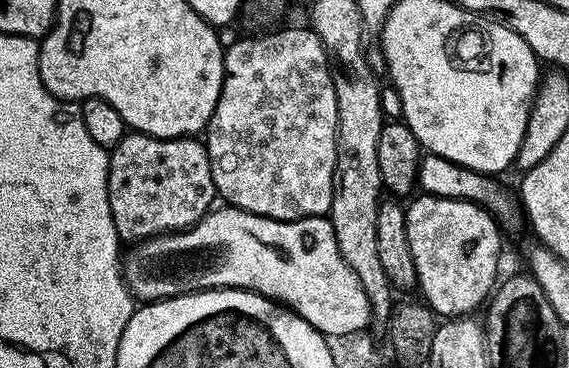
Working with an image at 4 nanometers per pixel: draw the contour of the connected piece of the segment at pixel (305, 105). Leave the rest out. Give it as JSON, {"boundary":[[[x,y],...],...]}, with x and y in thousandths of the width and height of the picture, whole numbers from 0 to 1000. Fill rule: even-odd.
{"boundary":[[[545,71],[533,73],[504,73],[499,84],[483,84],[478,95],[462,95],[469,90],[448,90],[443,106],[420,106],[415,117],[399,117],[392,144],[392,228],[388,231],[388,253],[385,272],[378,288],[378,304],[367,332],[360,359],[360,386],[364,413],[367,416],[367,448],[374,459],[374,492],[378,514],[387,543],[397,546],[408,563],[420,563],[427,573],[436,573],[446,584],[464,584],[475,595],[541,595],[545,584],[573,587],[582,571],[582,549],[585,546],[585,503],[589,500],[589,440],[592,438],[592,242],[585,242],[585,209],[582,207],[582,171],[575,163],[571,133],[564,122],[564,101],[557,101],[557,90],[550,90]]]}

